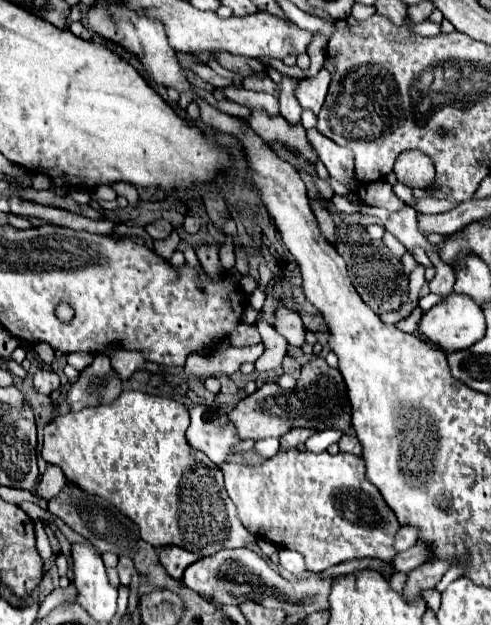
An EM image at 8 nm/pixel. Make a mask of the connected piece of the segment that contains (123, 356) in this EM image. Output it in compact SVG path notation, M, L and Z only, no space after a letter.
M116 348L116 350L110 354L110 362L112 362L112 368L118 368L116 374L122 376L120 380L128 380L128 378L132 376L132 372L138 370L138 366L144 362L144 358L142 358L140 352Z

